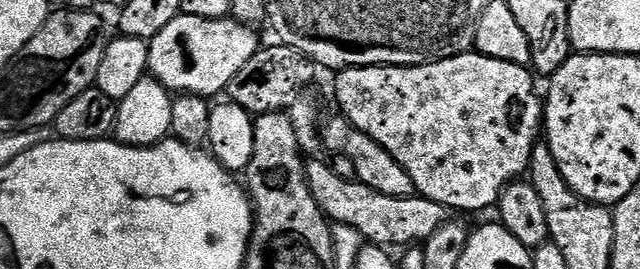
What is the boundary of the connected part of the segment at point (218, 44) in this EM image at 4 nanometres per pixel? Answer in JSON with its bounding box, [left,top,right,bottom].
[149,16,260,98]

